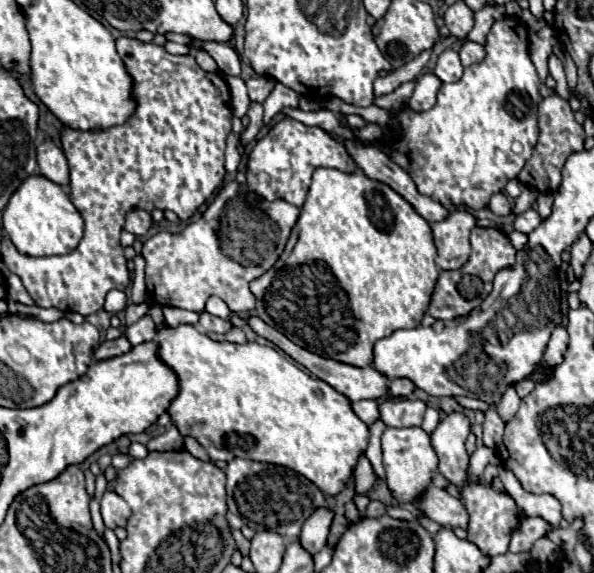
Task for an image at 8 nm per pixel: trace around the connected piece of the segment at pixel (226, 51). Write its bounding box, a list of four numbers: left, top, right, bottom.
[194,41,240,77]

